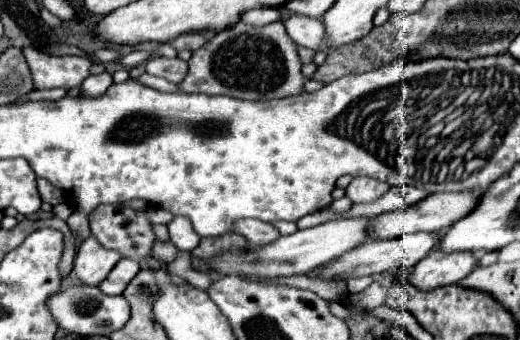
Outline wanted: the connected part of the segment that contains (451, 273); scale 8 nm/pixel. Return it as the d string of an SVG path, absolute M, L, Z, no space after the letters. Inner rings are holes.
M435 250L423 258L409 278L413 286L421 290L433 290L437 286L447 286L463 280L477 266L473 252L439 252Z

